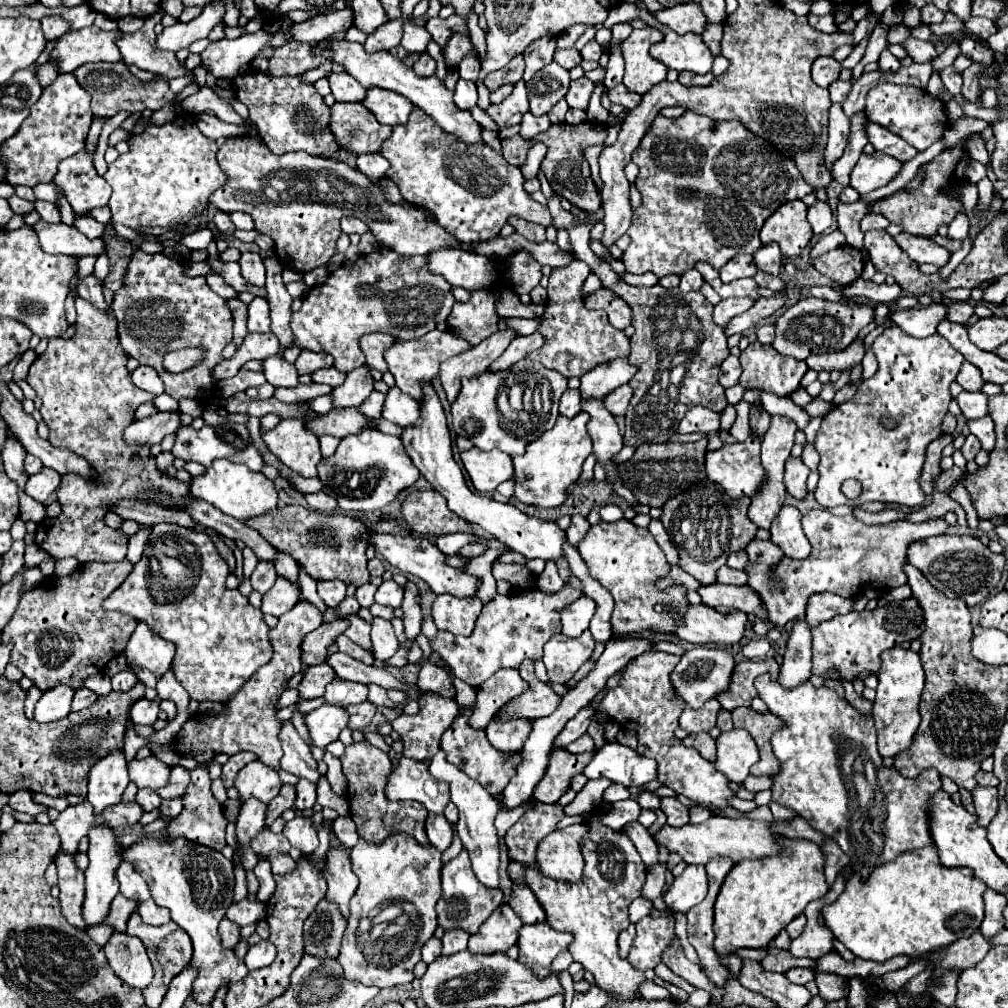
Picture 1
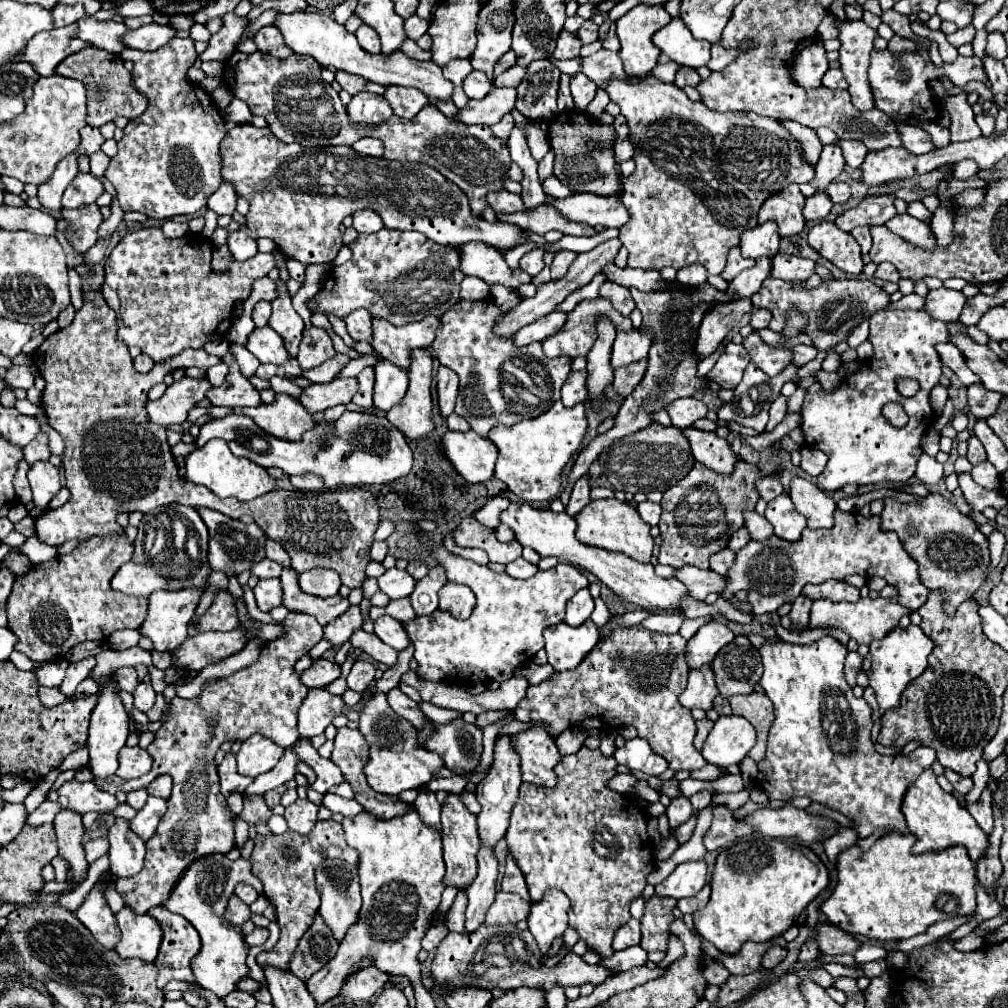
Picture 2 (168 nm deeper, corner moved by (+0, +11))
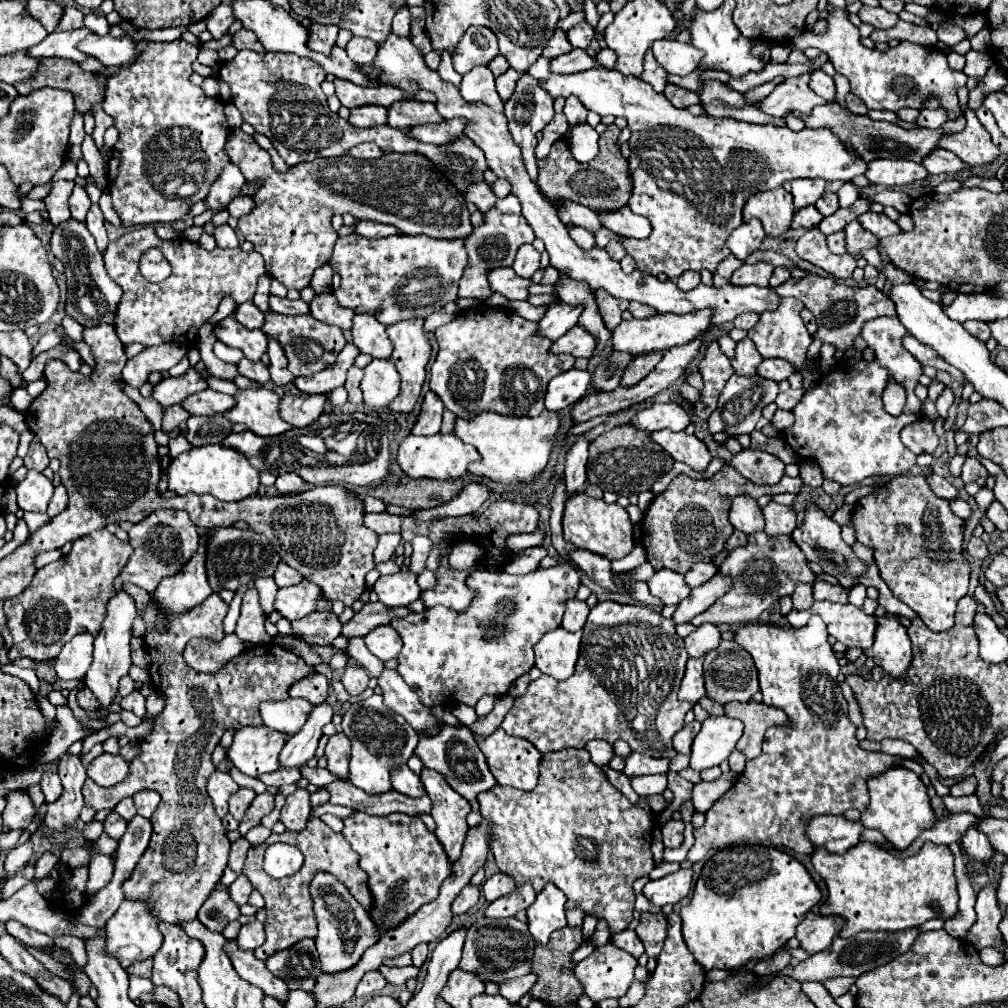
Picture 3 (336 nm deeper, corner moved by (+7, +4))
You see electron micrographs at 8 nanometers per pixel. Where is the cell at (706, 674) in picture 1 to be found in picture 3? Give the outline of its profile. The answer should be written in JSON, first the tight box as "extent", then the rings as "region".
{"extent":[684,624,720,658],"region":[[[714,624],[698,626],[692,634],[688,634],[684,638],[684,642],[686,642],[688,656],[700,658],[700,656],[708,654],[710,650],[714,650],[720,644],[720,630]]]}

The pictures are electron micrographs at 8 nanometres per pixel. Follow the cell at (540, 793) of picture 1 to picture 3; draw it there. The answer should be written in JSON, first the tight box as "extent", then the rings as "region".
{"extent":[474,728,540,790],"region":[[[496,728],[492,734],[480,738],[474,736],[478,740],[480,750],[486,756],[486,762],[490,766],[490,772],[494,774],[496,782],[502,786],[512,786],[518,790],[534,790],[538,784],[538,766],[540,766],[540,752],[524,738],[516,738],[516,736],[508,736],[502,728]]]}

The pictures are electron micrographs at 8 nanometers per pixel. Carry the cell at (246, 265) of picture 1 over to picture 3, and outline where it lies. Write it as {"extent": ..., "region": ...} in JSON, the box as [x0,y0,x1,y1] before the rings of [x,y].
{"extent":[214,224,240,248],"region":[[[228,224],[218,226],[216,232],[214,232],[214,238],[216,238],[216,244],[218,244],[220,248],[236,248],[236,246],[240,246],[236,232],[234,232]]]}

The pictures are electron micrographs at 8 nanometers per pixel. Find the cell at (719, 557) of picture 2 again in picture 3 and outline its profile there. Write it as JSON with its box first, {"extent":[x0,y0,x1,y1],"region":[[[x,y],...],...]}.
{"extent":[684,562,718,588],"region":[[[698,562],[698,564],[692,566],[692,570],[688,570],[688,574],[684,576],[684,580],[688,582],[690,588],[696,588],[696,586],[708,582],[716,572],[718,570],[716,570],[716,566],[712,562]]]}

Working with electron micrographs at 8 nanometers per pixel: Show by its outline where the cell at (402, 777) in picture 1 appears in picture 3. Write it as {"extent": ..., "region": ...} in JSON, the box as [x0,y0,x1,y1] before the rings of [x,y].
{"extent":[342,694,418,794],"region":[[[372,694],[362,702],[350,704],[342,718],[342,730],[352,742],[348,780],[368,794],[388,792],[392,788],[390,768],[406,764],[406,760],[410,758],[410,754],[414,754],[414,748],[418,744],[418,734],[412,730],[412,726],[408,726],[408,722],[400,718],[400,714],[388,710],[380,694]]]}

